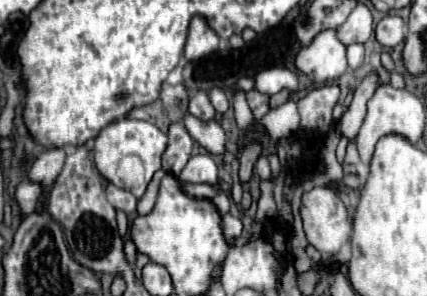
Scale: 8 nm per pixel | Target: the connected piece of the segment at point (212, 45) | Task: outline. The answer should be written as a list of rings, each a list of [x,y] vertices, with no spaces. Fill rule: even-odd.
[[[195,16],[189,26],[189,36],[185,44],[185,58],[189,62],[201,60],[205,56],[211,56],[219,50],[219,36],[205,24],[203,18]]]

